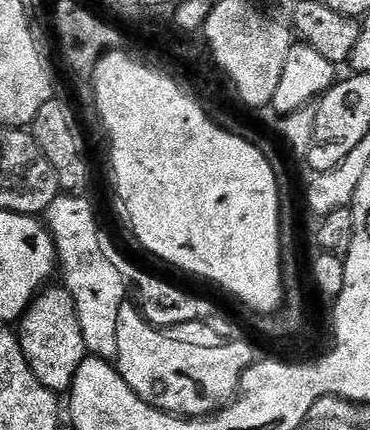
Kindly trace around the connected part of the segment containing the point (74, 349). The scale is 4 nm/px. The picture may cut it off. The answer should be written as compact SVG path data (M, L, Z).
M62 285L47 286L34 296L29 309L23 313L16 327L18 344L24 353L36 381L47 390L55 393L66 393L70 383L76 377L82 360L88 352L77 320L77 309L73 298Z

